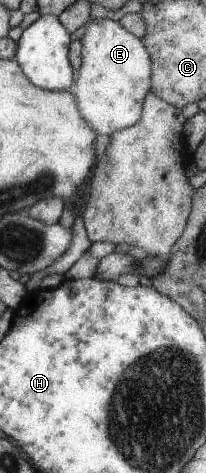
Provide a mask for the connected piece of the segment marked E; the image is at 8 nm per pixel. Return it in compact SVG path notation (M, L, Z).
M92 20L82 43L82 64L73 84L79 111L97 135L112 135L143 118L143 104L151 92L151 55L138 36L127 31L119 21Z

